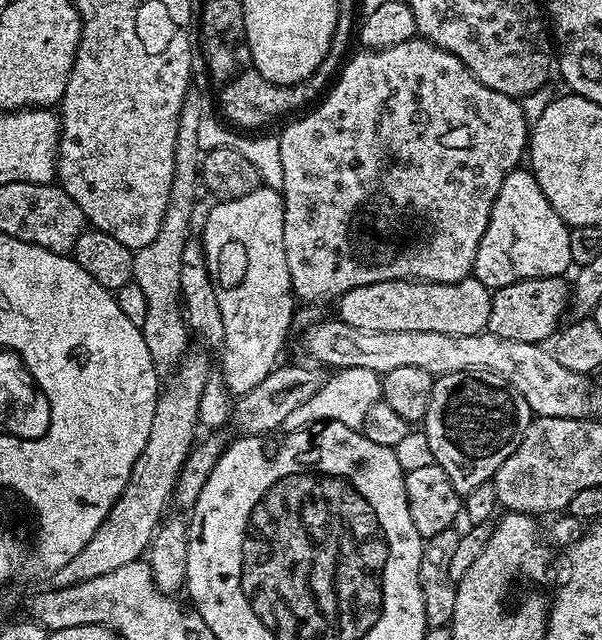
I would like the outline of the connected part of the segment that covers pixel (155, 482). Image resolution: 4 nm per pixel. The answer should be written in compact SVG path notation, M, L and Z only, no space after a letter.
M189 349L188 353L181 358L180 365L169 377L173 378L168 382L168 390L161 389L159 391L154 420L150 428L150 440L146 440L146 448L142 452L142 456L138 456L138 460L132 465L130 480L126 480L126 488L118 496L118 500L110 508L110 512L106 512L106 520L102 520L102 524L98 524L98 532L94 532L94 536L90 536L86 548L82 548L82 552L78 552L78 556L74 556L74 560L70 560L70 564L54 571L50 578L52 586L78 584L82 580L90 580L94 576L112 572L114 568L120 568L122 564L135 562L145 557L148 546L152 543L152 537L156 535L156 531L159 530L160 523L165 517L164 509L167 508L168 502L170 506L170 499L176 493L176 481L180 475L182 464L188 453L191 452L194 439L197 437L196 421L199 420L200 413L202 413L202 392L210 377L208 358L203 354L205 351L200 350Z

